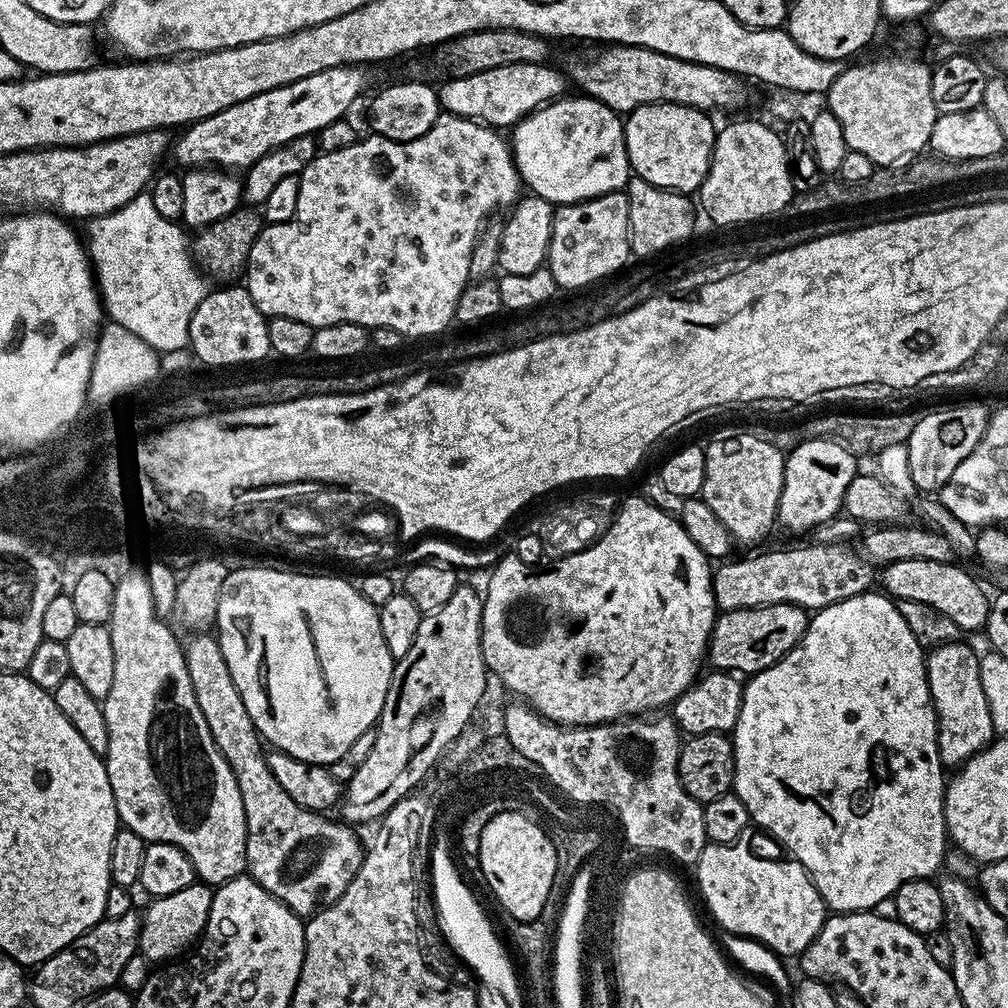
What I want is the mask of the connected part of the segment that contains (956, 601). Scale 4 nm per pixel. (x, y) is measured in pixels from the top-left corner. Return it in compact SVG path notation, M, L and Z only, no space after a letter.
M910 558L906 562L894 562L883 565L884 588L889 597L896 600L913 600L926 606L934 606L934 610L946 614L950 622L960 627L961 633L976 632L985 627L988 622L990 596L984 593L984 588L964 568L959 568L956 562L934 562Z

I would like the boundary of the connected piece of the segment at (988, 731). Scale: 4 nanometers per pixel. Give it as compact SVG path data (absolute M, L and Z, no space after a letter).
M960 643L940 644L927 653L924 661L930 698L936 711L938 754L948 770L959 768L994 739L990 706L979 677L980 656L970 645Z

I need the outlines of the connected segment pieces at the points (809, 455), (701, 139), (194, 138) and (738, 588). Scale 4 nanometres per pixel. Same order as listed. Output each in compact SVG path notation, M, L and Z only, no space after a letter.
M817 438L803 442L787 453L784 481L776 518L788 532L808 532L841 515L846 486L858 475L857 457L834 440Z
M639 104L624 120L624 141L628 155L629 169L635 175L641 176L659 188L671 192L685 194L699 193L702 182L710 170L712 161L712 147L716 144L717 125L712 125L712 120L707 111L681 104Z
M349 66L346 68L331 68L330 70L322 70L318 74L310 74L310 78L302 78L298 82L290 82L286 86L281 88L275 88L274 90L266 90L262 94L258 94L254 98L246 98L246 102L238 102L234 106L230 106L226 110L222 110L218 114L213 116L207 116L204 120L197 120L195 124L185 127L183 131L179 133L180 137L175 137L174 140L174 152L176 148L176 160L180 164L188 164L186 166L215 166L221 170L246 170L257 160L262 158L267 152L273 152L278 146L282 146L286 142L290 142L294 138L299 136L312 136L313 134L318 134L326 126L330 126L330 122L335 120L345 119L349 115L348 107L355 102L360 96L360 91L364 88L364 76L359 67Z
M809 542L801 548L776 548L773 552L760 552L741 560L729 559L712 573L712 594L717 609L729 612L771 604L793 604L805 610L819 610L851 596L861 596L873 587L874 568L855 547L848 547L852 546L844 542Z

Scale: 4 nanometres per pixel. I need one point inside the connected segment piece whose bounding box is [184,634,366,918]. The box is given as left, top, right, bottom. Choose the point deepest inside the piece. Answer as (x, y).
(306, 861)

